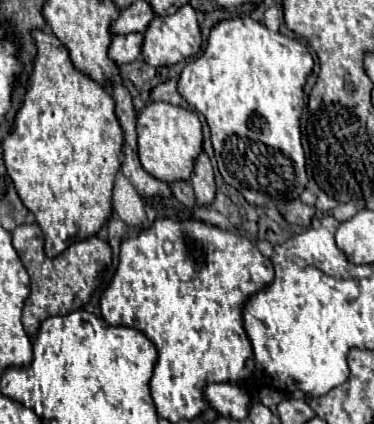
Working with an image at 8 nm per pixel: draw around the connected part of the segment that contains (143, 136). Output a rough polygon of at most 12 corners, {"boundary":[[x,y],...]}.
{"boundary":[[164,101],[138,113],[140,163],[166,183],[202,151],[196,113]]}

